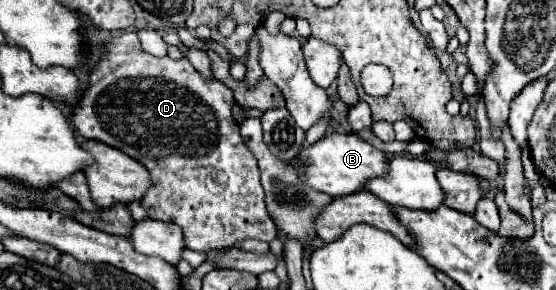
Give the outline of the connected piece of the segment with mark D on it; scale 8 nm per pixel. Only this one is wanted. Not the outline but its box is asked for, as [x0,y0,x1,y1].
[72,32,276,252]

